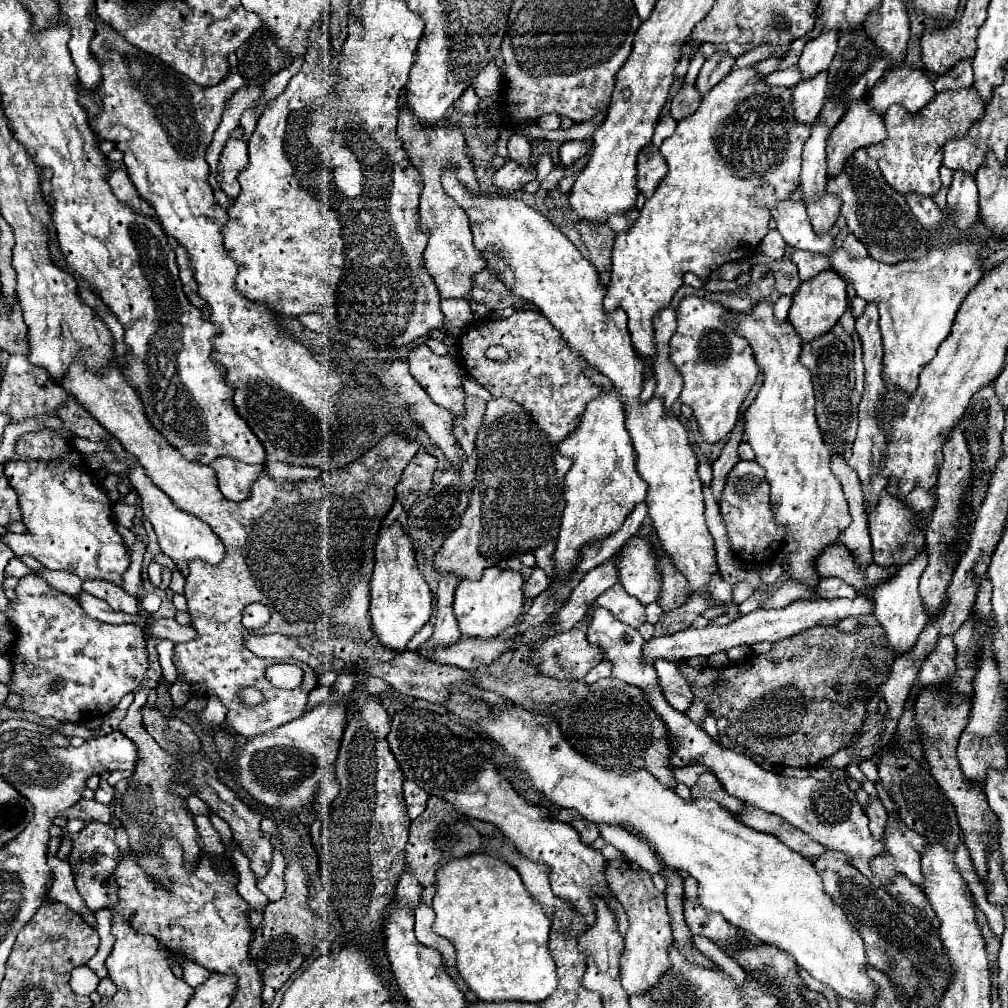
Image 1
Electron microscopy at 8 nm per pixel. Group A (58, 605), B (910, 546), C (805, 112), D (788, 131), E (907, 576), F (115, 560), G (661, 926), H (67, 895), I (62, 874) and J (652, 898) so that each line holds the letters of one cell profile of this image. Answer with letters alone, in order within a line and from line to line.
A
B
C
D
E
F
G J
H I

